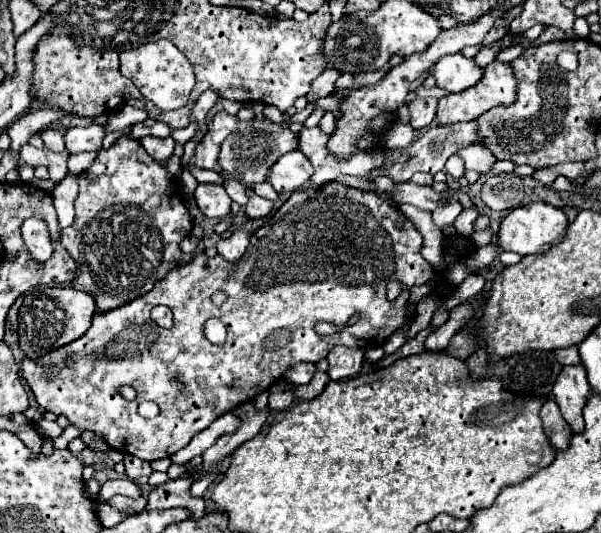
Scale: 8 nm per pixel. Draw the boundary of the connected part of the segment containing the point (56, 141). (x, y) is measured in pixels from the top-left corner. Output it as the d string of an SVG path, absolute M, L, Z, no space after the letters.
M49 129L41 134L45 147L49 150L60 152L65 149L64 135L66 134L66 129L55 130Z

